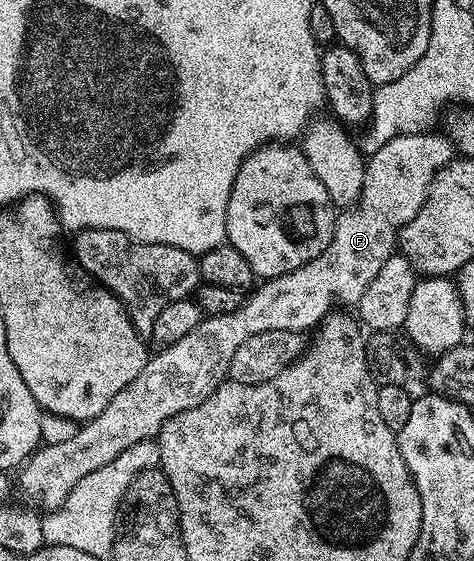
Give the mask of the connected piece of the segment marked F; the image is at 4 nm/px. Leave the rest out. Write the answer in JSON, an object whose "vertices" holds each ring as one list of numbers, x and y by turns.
{"vertices":[[419,132,417,134,397,134,392,140,388,140,388,144,384,144,384,148,373,151,366,158,366,171,364,172,364,184,362,185,362,191,358,197,358,201,354,203,352,208,346,208,341,211,335,217,334,220,334,235,332,240,328,244,328,248,324,248,324,252,320,256,316,256,308,264,304,264,300,268,296,268,292,272,288,272,284,276,276,276,275,278,265,279,257,288,251,289,249,291,248,297,250,299,239,301,238,307,234,311,228,312,226,315,212,315,203,317,201,322,195,324,192,328,192,332,188,332,184,336,180,336,180,340,171,342,169,346,163,346,157,352,159,354,151,353,147,357,144,368,136,380,132,380,132,384,128,384,120,392,116,392,116,396,112,396,112,400,108,400,108,408,104,408,104,412,100,412,100,416,96,416,92,420,81,423,77,427,78,430,75,432,71,438,62,438,59,442,54,442,51,446,46,446,47,444,39,445,38,449,22,463,20,469,16,474,16,490,22,493,22,498,26,502,31,502,34,506,39,506,42,512,49,512,58,509,62,505,64,499,68,496,68,492,72,490,84,478,92,472,99,470,100,468,107,466,112,462,112,460,123,454,128,448,132,448,136,444,141,442,149,443,151,440,157,439,158,433,162,430,162,425,168,420,172,420,172,416,176,416,180,412,184,412,188,408,196,408,196,404,200,404,208,396,212,396,212,392,216,392,216,388,221,386,223,382,227,381,228,375,230,373,230,361,232,356,236,352,236,348,240,348,240,344,244,344,244,340,248,340,252,336,257,334,263,334,264,332,272,332,273,330,293,330,295,332,310,332,317,327,318,323,326,317,327,314,331,313,335,308,354,308,357,307,360,296,364,296,364,288,368,288,368,284,372,284,372,280,376,280,376,272,380,272,380,268,386,261,390,258,391,254,395,253,396,243,400,238,400,231,407,226,408,223,415,218,420,212,420,208,426,202,426,197,430,191,430,185,434,183,434,177,438,175,439,172,445,166,449,166,451,162,454,161,456,157,456,151,452,143,450,143,449,137,446,137,443,133,432,134,434,132]]}

